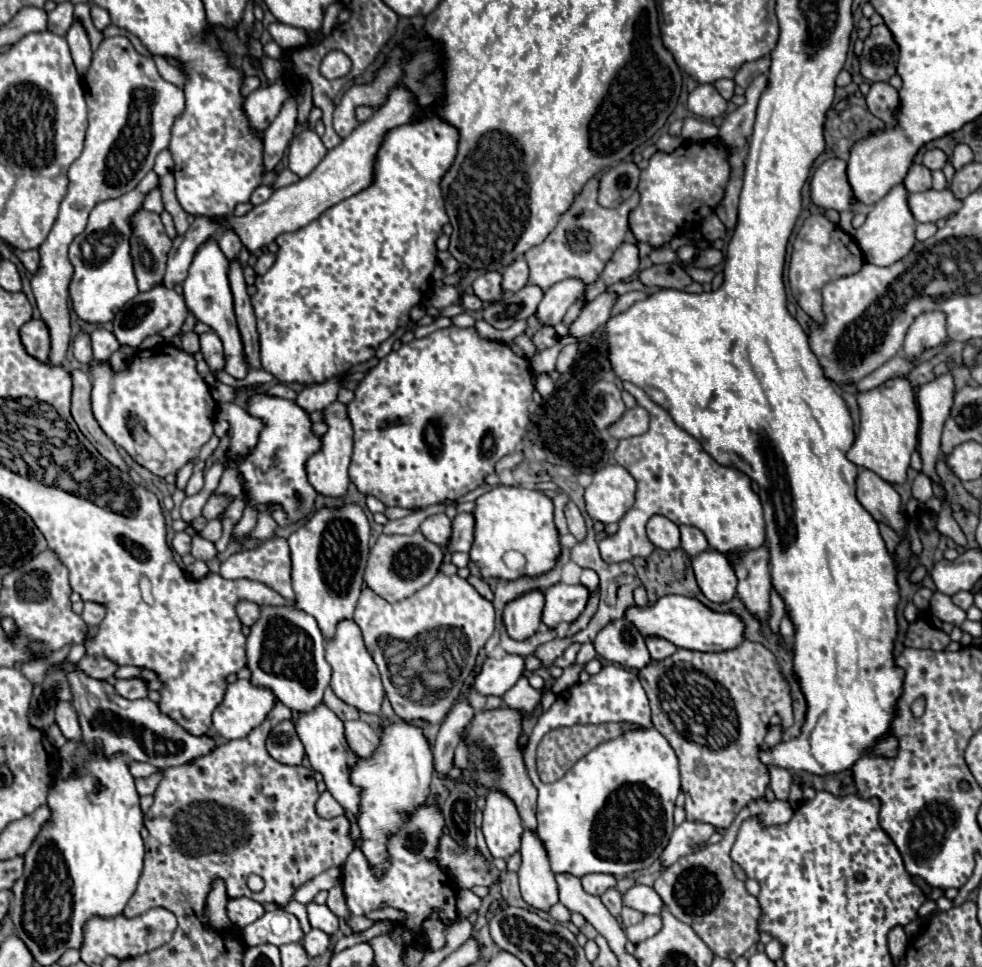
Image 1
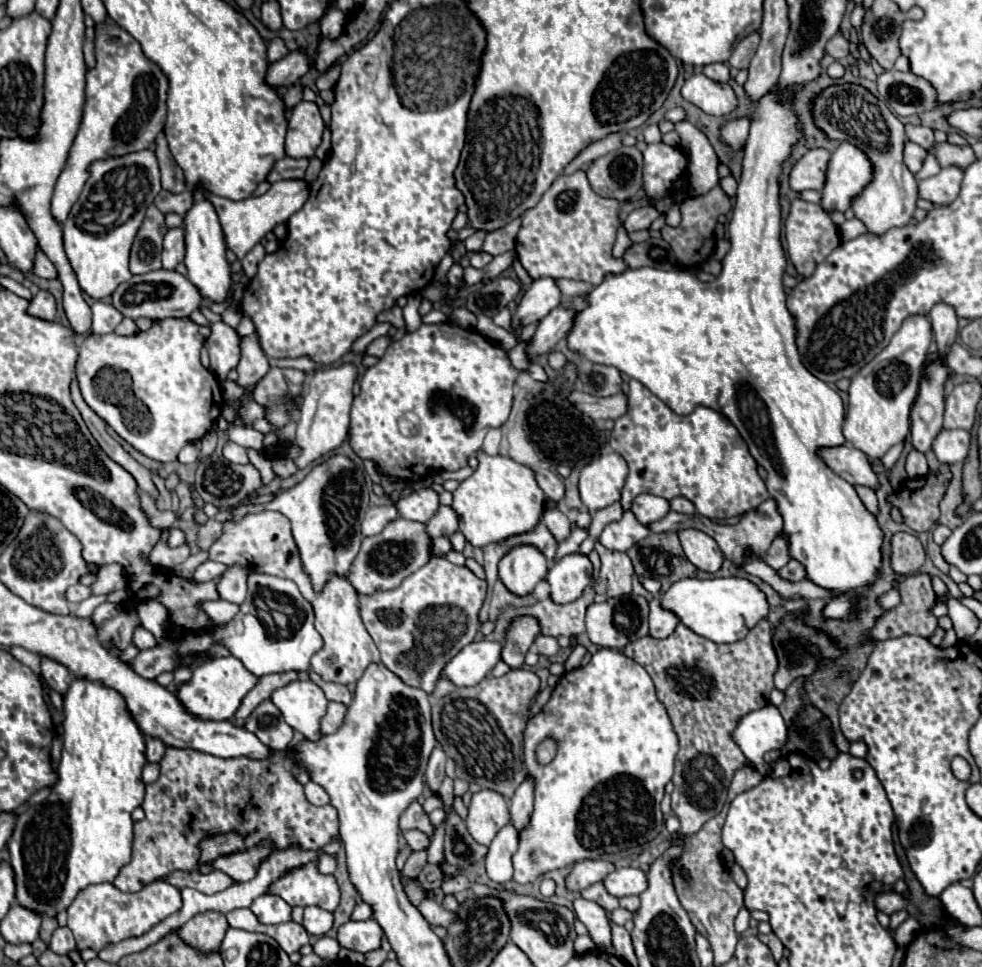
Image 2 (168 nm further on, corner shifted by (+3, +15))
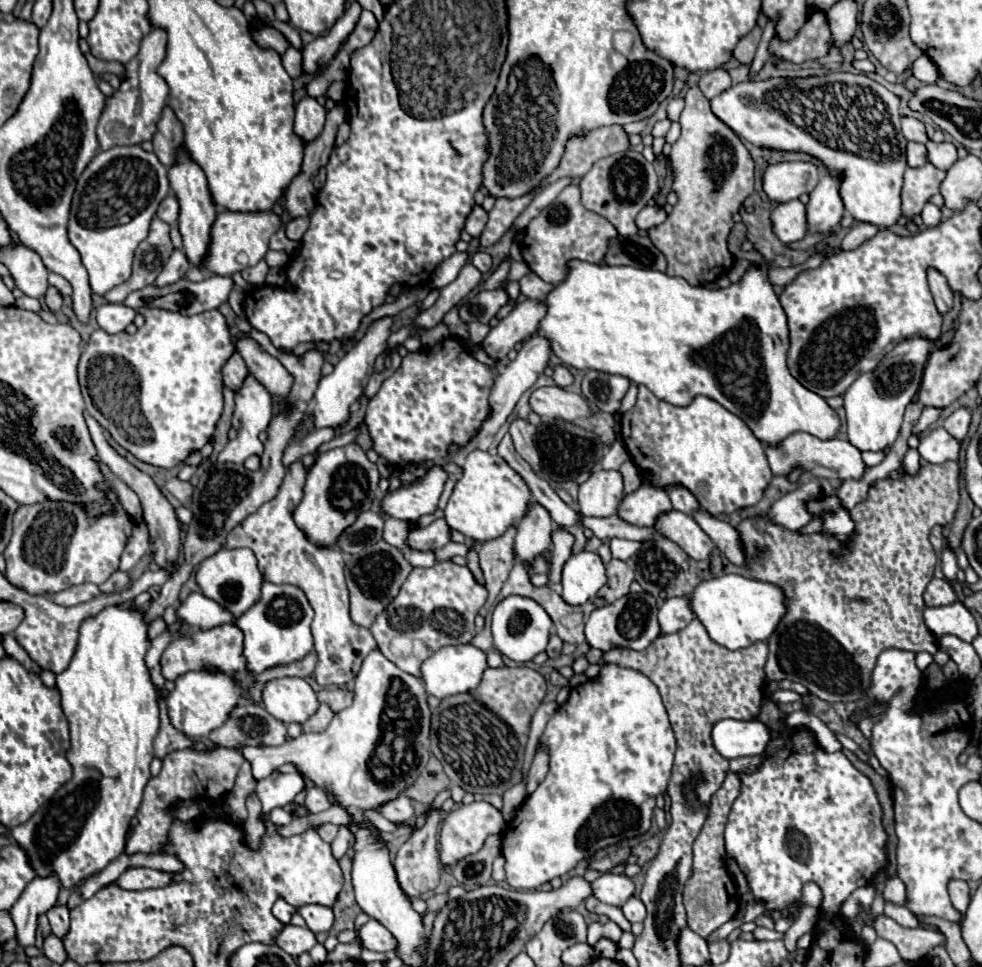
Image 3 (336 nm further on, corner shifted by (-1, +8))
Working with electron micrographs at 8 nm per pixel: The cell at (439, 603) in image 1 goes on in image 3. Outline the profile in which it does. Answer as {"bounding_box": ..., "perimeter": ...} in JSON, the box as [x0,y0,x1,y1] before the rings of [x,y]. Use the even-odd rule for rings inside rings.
{"bounding_box":[371,560,485,676],"perimeter":[[[449,560],[437,562],[431,568],[413,568],[403,582],[395,600],[377,616],[371,634],[379,650],[401,670],[421,676],[419,666],[435,650],[443,646],[469,644],[475,636],[475,616],[485,604],[485,586],[479,586],[467,566],[457,566]]]}

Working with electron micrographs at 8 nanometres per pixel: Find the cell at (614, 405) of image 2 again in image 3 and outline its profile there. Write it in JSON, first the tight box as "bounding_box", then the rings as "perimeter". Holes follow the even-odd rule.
{"bounding_box":[529,386,591,422],"perimeter":[[[543,386],[533,390],[529,396],[529,406],[533,412],[545,418],[563,418],[577,422],[591,416],[591,408],[579,394],[573,394],[559,386]]]}

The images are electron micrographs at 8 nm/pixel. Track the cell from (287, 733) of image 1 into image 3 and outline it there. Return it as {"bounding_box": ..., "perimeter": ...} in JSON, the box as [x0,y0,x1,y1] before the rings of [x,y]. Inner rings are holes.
{"bounding_box":[207,704,287,746],"perimeter":[[[239,704],[227,716],[221,728],[215,728],[207,740],[217,746],[281,746],[287,740],[287,726],[257,704]]]}

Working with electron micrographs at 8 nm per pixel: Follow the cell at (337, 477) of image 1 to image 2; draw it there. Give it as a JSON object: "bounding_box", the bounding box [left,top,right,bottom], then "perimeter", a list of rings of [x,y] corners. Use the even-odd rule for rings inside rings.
{"bounding_box":[293,365,357,469],"perimeter":[[[353,365],[325,367],[307,377],[305,397],[299,407],[301,417],[297,423],[297,437],[295,437],[295,443],[301,449],[301,453],[293,459],[297,469],[305,469],[315,459],[319,459],[343,445],[343,441],[347,437],[347,429],[349,429],[349,409],[353,403],[351,389],[353,389],[355,377],[357,377],[357,369]]]}

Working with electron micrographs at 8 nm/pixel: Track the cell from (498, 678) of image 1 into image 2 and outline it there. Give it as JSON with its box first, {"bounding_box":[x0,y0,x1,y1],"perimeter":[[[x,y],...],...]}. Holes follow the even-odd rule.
{"bounding_box":[443,639,501,687],"perimeter":[[[487,639],[469,643],[447,663],[447,667],[443,669],[443,677],[451,679],[457,687],[477,685],[501,661],[501,649],[501,643]]]}

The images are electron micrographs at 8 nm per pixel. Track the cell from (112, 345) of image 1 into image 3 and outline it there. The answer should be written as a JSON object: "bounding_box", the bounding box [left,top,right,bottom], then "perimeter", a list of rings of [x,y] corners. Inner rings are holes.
{"bounding_box":[97,304,137,334],"perimeter":[[[103,304],[97,308],[97,324],[109,334],[117,334],[133,322],[135,314],[137,312],[125,304]]]}

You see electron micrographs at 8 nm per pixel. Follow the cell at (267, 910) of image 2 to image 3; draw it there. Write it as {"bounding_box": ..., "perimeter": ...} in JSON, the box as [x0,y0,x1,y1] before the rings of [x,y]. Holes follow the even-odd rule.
{"bounding_box":[273,900,295,924],"perimeter":[[[277,900],[277,902],[275,902],[275,906],[273,906],[273,914],[275,914],[275,918],[277,918],[279,922],[289,924],[291,916],[295,914],[295,908],[293,908],[291,904],[287,904],[285,900]]]}

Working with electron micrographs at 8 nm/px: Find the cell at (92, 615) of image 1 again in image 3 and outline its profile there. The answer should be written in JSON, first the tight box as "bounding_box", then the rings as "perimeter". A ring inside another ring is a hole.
{"bounding_box":[119,522,151,570],"perimeter":[[[135,522],[133,534],[129,536],[127,546],[121,554],[121,566],[119,568],[121,570],[131,570],[141,560],[141,556],[145,556],[149,550],[151,550],[151,544],[149,544],[147,526],[143,522]]]}

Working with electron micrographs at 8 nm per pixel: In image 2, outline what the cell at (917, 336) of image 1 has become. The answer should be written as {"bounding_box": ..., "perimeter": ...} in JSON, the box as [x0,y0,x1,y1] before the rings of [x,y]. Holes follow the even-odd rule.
{"bounding_box":[843,315,933,459],"perimeter":[[[929,315],[907,317],[901,329],[893,335],[891,343],[851,379],[849,407],[843,425],[843,437],[847,439],[847,445],[863,451],[871,459],[881,459],[893,445],[907,439],[909,413],[917,397],[931,337],[933,333]]]}

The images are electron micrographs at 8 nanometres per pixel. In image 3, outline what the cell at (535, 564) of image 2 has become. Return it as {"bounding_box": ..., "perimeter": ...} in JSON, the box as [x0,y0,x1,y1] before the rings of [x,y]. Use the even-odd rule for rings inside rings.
{"bounding_box":[515,502,553,564],"perimeter":[[[531,502],[525,516],[517,522],[517,536],[515,536],[515,552],[523,564],[537,558],[541,552],[551,548],[551,532],[553,520],[541,504]]]}

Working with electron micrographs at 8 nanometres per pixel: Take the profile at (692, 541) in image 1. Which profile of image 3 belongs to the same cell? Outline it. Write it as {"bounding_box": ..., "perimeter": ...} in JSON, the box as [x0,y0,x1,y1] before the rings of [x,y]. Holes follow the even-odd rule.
{"bounding_box":[667,484,699,514],"perimeter":[[[681,484],[669,486],[669,488],[667,488],[667,494],[669,494],[671,502],[673,502],[673,508],[675,508],[675,510],[679,510],[679,512],[691,514],[693,510],[697,510],[697,508],[699,508],[697,498],[695,498],[695,496],[685,488],[685,486],[681,486]]]}

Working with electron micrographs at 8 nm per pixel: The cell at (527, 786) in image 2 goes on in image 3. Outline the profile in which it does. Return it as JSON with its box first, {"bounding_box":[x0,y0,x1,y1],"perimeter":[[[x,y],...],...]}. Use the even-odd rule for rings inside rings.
{"bounding_box":[527,748,549,794],"perimeter":[[[537,748],[537,754],[533,758],[533,766],[527,778],[527,794],[531,794],[537,788],[537,784],[545,778],[547,770],[549,770],[549,752],[545,752],[545,748]]]}

